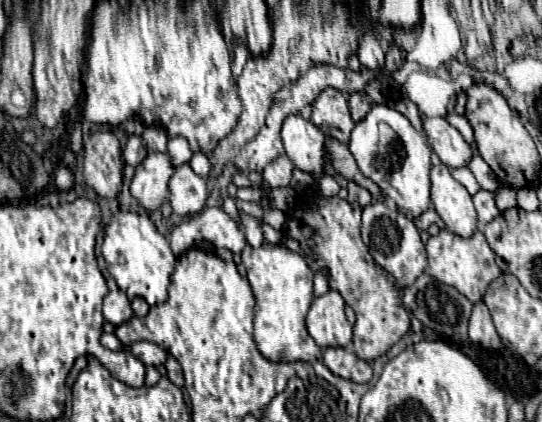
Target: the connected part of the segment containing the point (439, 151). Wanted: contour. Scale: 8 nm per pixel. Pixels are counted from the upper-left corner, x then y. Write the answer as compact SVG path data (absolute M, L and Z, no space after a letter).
M422 115L422 131L430 149L448 167L464 167L474 149L462 139L462 135L446 121L446 117Z

